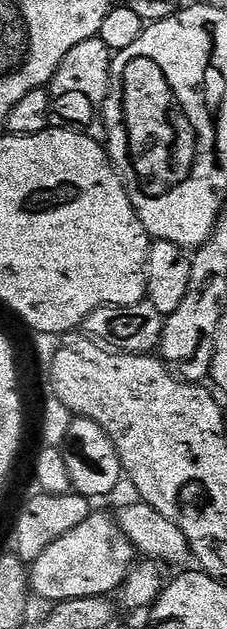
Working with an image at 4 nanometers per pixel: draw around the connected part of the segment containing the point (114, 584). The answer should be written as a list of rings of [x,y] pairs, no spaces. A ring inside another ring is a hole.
[[[92,512],[81,527],[73,527],[69,535],[61,535],[53,547],[45,550],[45,555],[41,555],[35,560],[35,564],[29,569],[29,589],[46,603],[58,603],[61,601],[72,601],[73,599],[85,599],[86,597],[107,597],[111,592],[122,590],[123,583],[127,579],[136,564],[137,554],[132,545],[121,539],[118,520],[107,513]]]

